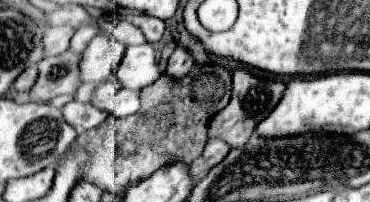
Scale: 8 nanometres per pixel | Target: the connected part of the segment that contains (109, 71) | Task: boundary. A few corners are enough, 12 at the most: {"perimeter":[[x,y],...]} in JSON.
{"perimeter":[[95,35],[81,61],[83,81],[105,81],[125,45]]}

